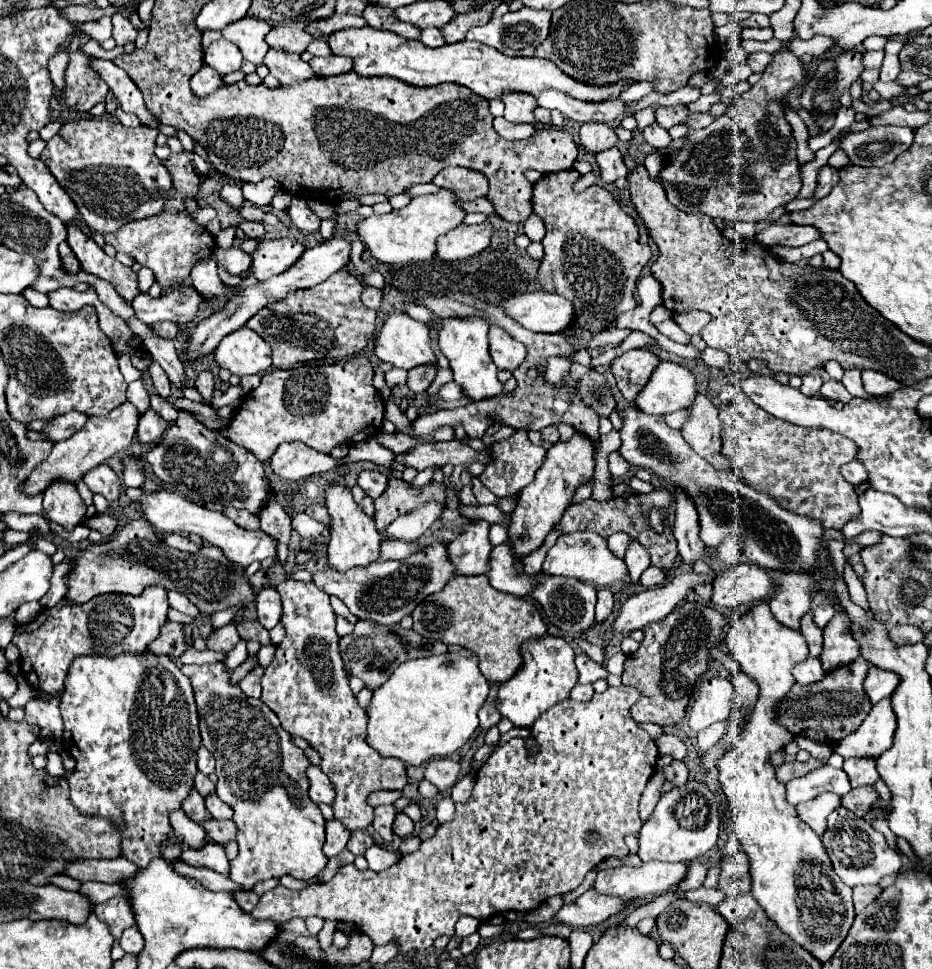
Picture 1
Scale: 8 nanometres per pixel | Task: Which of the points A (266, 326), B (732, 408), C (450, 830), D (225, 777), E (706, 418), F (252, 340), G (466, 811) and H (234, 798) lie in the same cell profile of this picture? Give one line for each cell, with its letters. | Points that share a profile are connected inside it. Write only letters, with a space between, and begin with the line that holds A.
A
B
C G
D H
E
F

